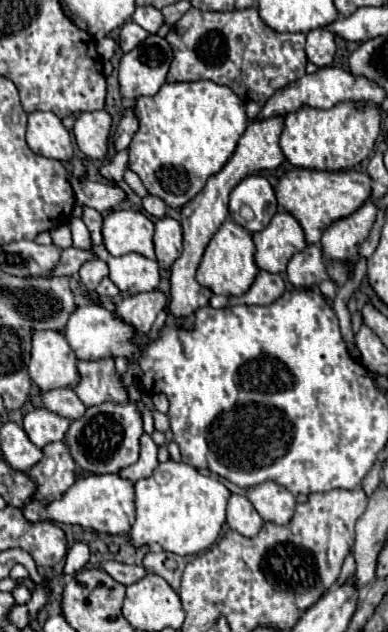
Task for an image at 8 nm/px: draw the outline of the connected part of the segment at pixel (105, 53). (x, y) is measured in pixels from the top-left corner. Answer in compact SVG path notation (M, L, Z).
M101 38L99 42L97 42L97 52L105 58L105 60L111 60L113 56L115 56L115 48L117 48L117 42L113 40L113 38Z

